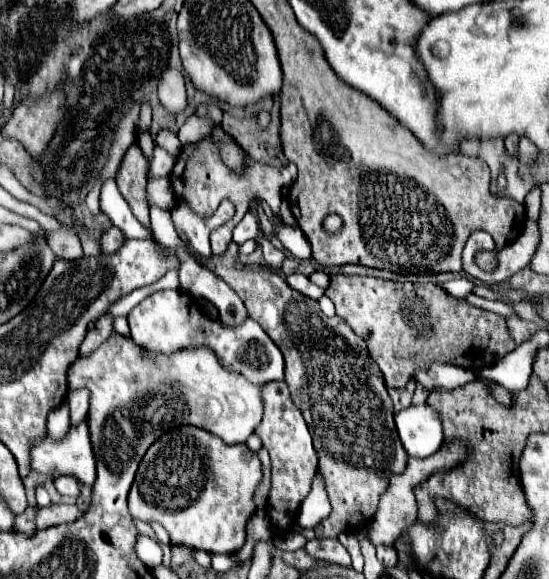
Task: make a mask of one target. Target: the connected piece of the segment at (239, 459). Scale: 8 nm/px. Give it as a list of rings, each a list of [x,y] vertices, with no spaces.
[[[181,425],[165,431],[147,449],[129,493],[129,511],[133,519],[141,519],[145,523],[159,521],[173,543],[189,545],[207,553],[231,555],[245,543],[245,523],[257,509],[253,495],[261,483],[261,477],[261,461],[247,445],[227,445],[217,435],[201,427]]]

